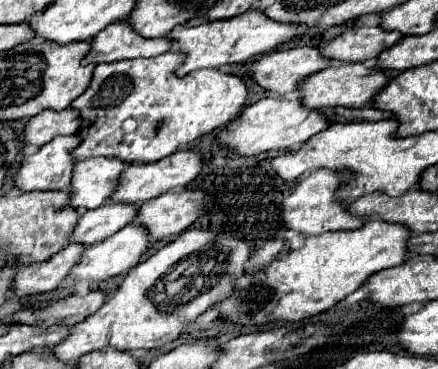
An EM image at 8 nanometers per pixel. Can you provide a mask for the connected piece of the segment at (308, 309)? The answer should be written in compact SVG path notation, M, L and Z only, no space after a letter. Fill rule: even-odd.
M369 220L357 230L339 230L339 232L325 232L321 236L309 236L303 248L293 250L289 252L287 258L277 258L269 266L263 268L263 272L267 274L265 282L251 284L249 274L237 276L237 286L235 286L233 296L227 298L223 304L219 304L221 316L237 324L267 324L275 320L277 322L299 322L313 314L325 312L333 308L337 302L341 302L347 294L355 292L361 284L365 284L369 276L405 262L405 258L409 258L407 242L411 236L413 232L407 226L391 224L385 220Z

